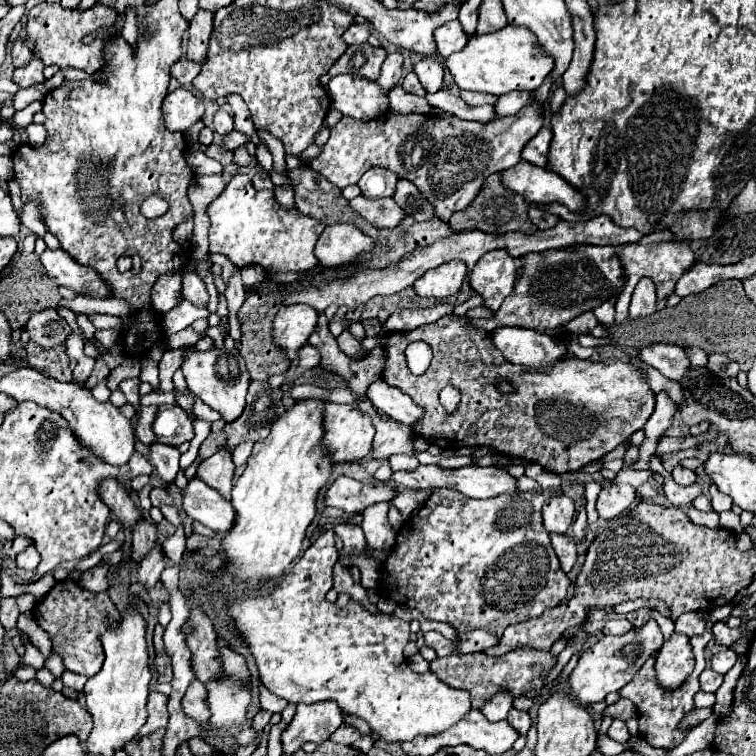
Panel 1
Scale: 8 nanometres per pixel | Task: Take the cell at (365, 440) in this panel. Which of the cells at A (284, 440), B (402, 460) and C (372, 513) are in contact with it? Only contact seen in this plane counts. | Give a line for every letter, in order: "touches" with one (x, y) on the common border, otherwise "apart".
A: touches (324, 434)
B: apart
C: apart

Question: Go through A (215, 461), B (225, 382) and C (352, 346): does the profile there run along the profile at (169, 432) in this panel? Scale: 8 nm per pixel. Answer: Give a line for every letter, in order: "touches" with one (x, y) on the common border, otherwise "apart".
A: apart
B: apart
C: apart

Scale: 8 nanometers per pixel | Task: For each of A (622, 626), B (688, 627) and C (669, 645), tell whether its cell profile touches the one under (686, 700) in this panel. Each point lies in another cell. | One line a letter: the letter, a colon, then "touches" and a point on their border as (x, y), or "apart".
A: apart
B: touches (702, 632)
C: touches (685, 679)

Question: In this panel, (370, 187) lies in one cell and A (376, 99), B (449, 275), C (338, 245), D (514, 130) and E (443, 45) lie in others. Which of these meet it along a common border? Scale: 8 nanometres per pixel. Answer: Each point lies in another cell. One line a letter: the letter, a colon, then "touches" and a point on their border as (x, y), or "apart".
A: apart
B: apart
C: apart
D: touches (383, 168)
E: apart

